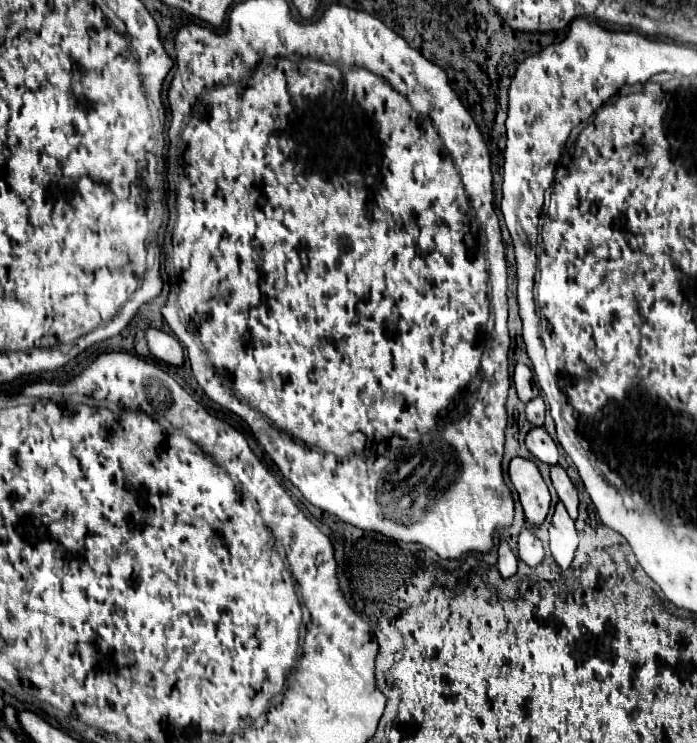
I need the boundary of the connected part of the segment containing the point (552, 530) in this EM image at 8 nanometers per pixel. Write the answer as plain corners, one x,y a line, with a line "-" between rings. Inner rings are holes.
561,500
555,504
555,512
553,512
551,526
549,526
549,536
551,536
551,554
555,562
563,570
567,570
575,558
577,530
575,530
573,518
565,512
565,506
561,504

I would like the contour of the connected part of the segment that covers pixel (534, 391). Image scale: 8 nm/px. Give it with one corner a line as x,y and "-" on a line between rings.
517,364
515,372
513,372
513,384
517,388
517,396
521,402
529,402
539,394
539,388
533,380
533,372
525,366
525,364

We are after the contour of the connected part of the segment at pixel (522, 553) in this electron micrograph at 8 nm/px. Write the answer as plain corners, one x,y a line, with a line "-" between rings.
523,528
519,534
519,552
517,556
527,564
527,566
537,566
545,558
543,542
533,534
531,528

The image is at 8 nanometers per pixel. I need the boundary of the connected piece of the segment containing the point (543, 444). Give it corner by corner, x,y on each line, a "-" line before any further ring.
531,428
525,438
525,444
537,460
549,466
557,464
557,446
545,428

